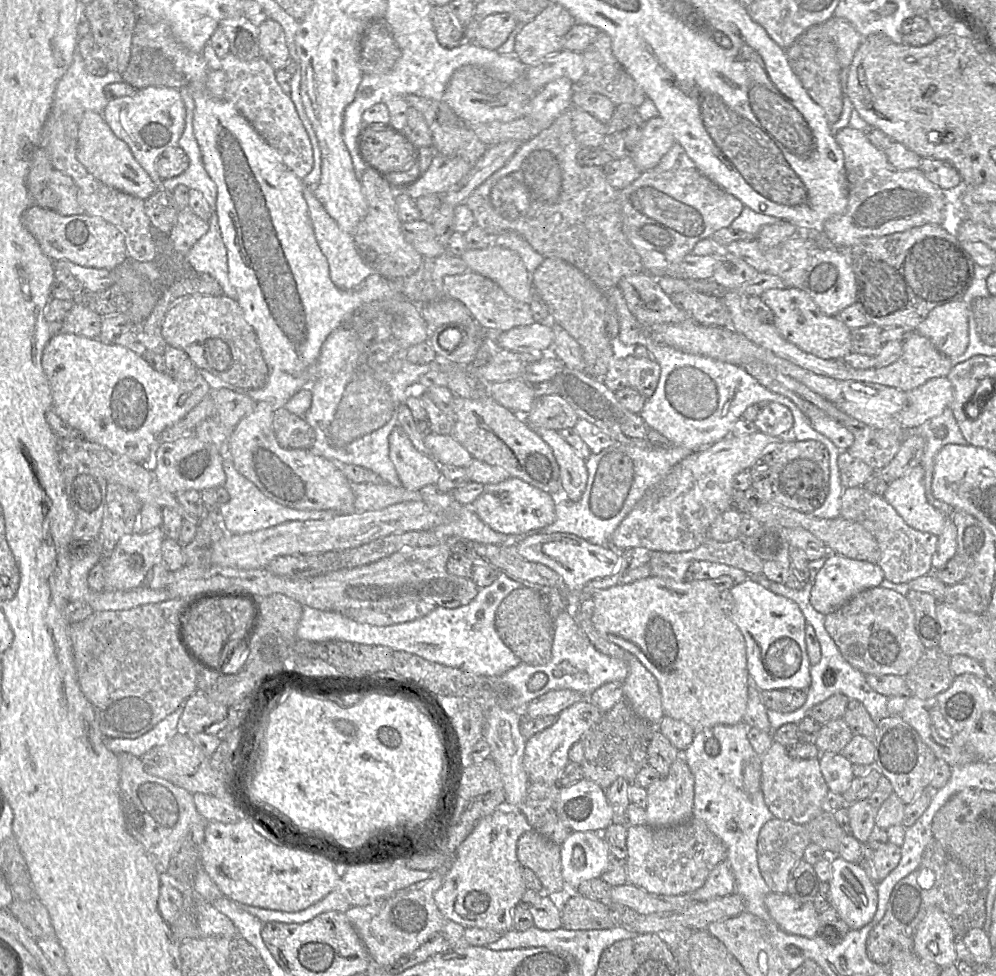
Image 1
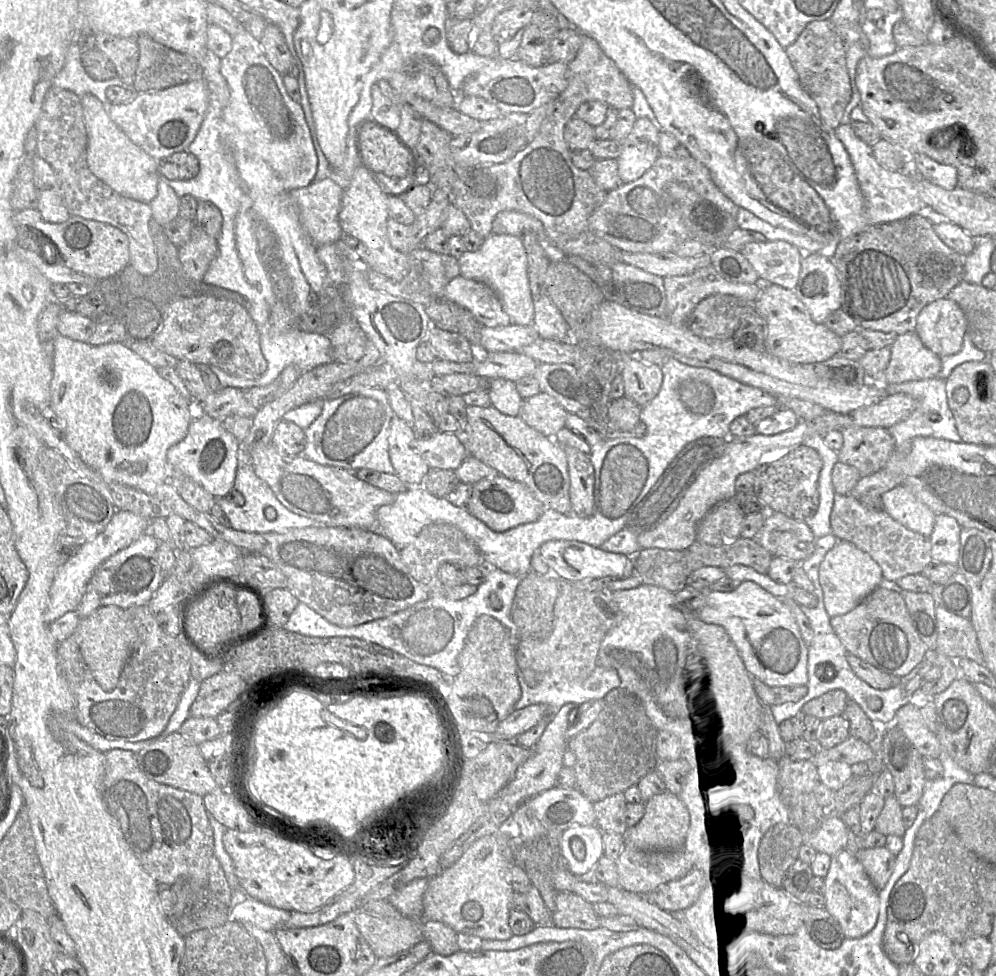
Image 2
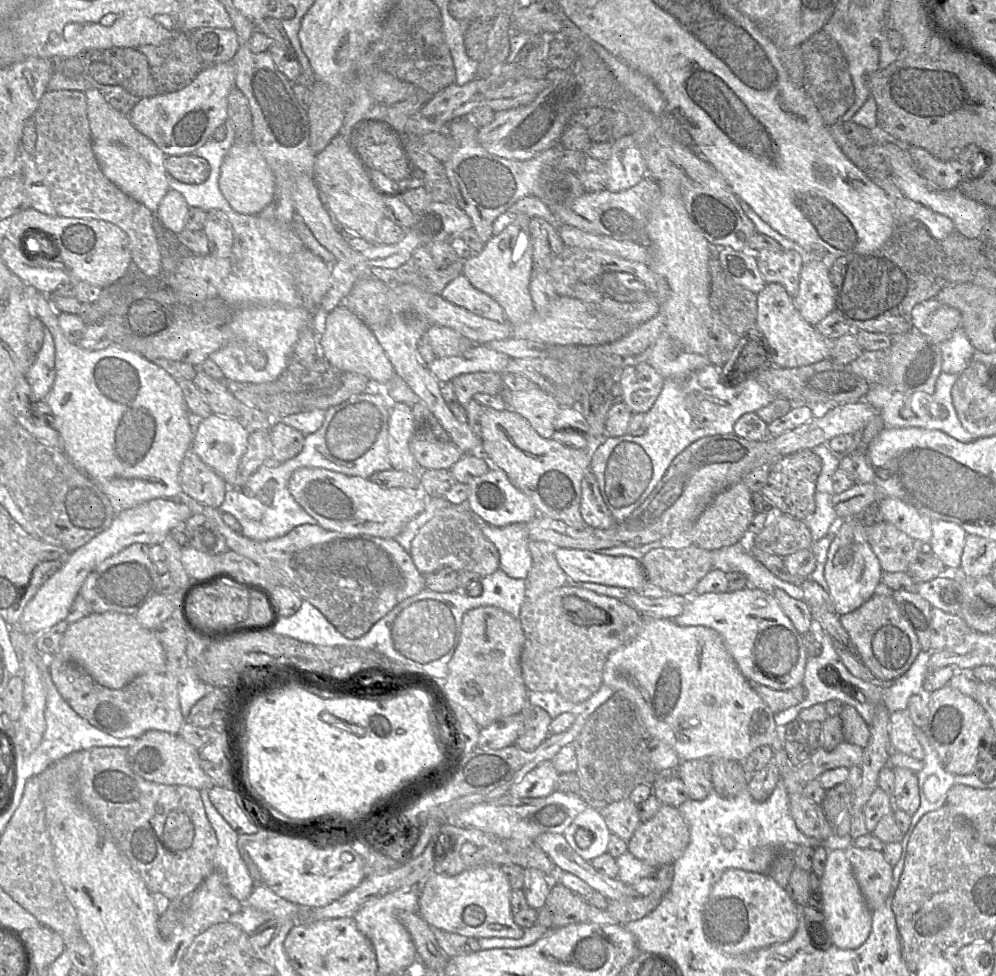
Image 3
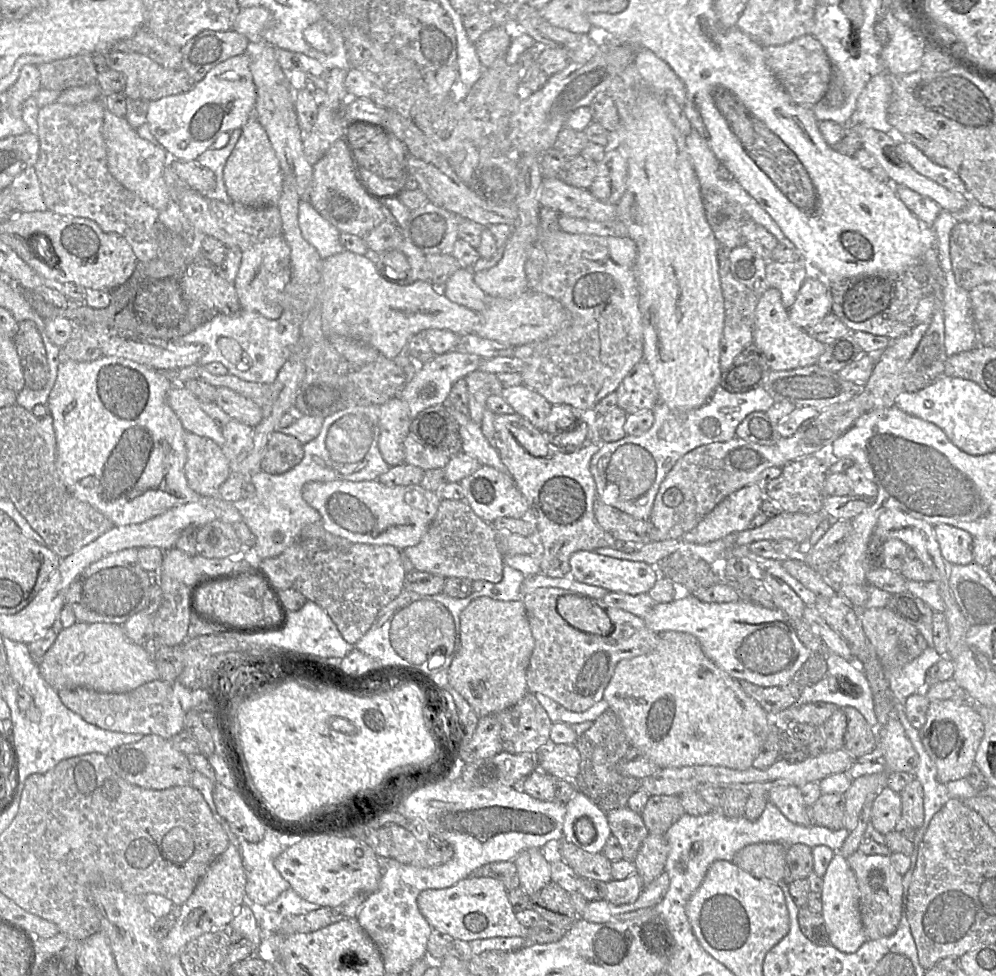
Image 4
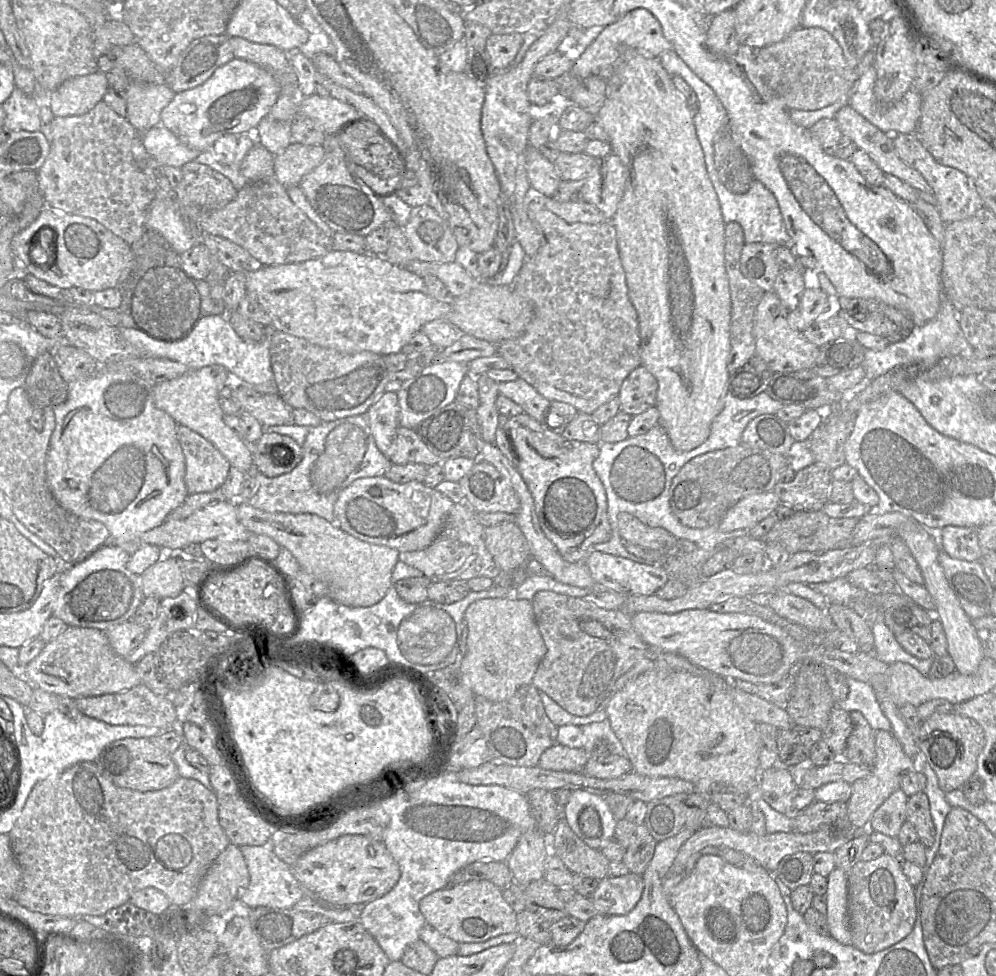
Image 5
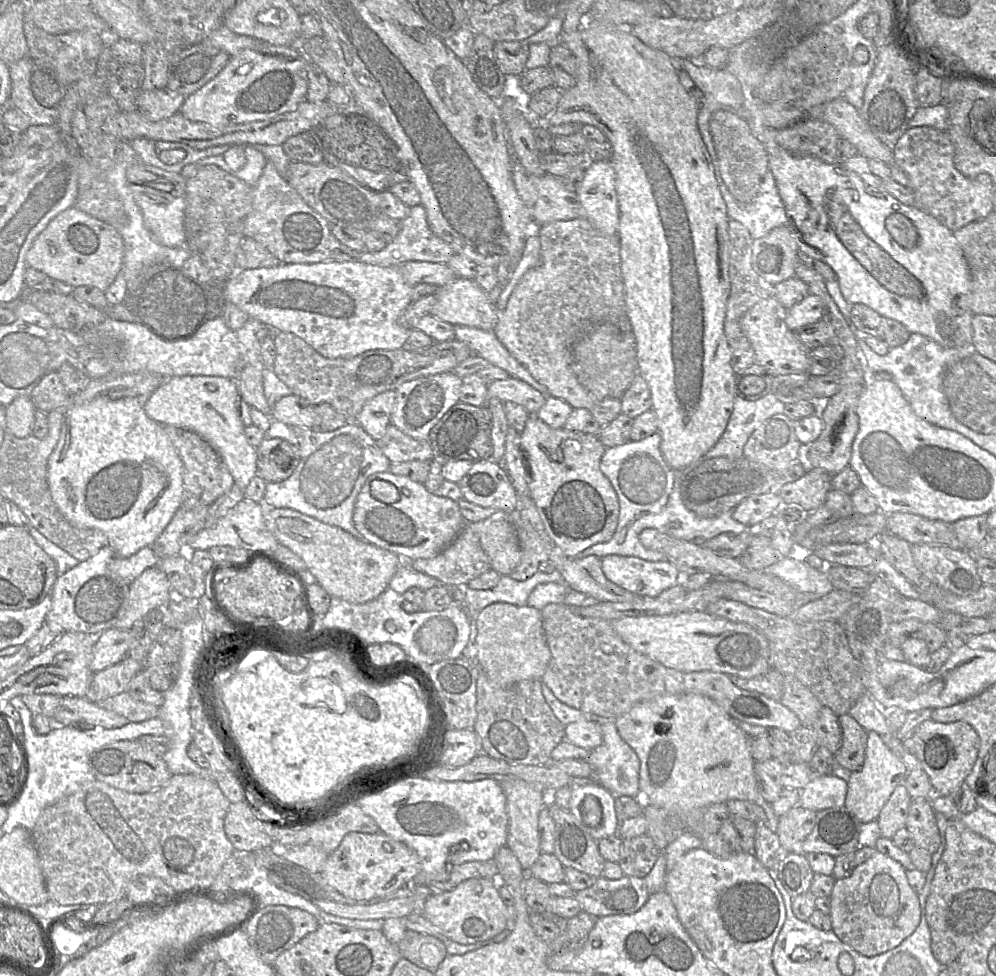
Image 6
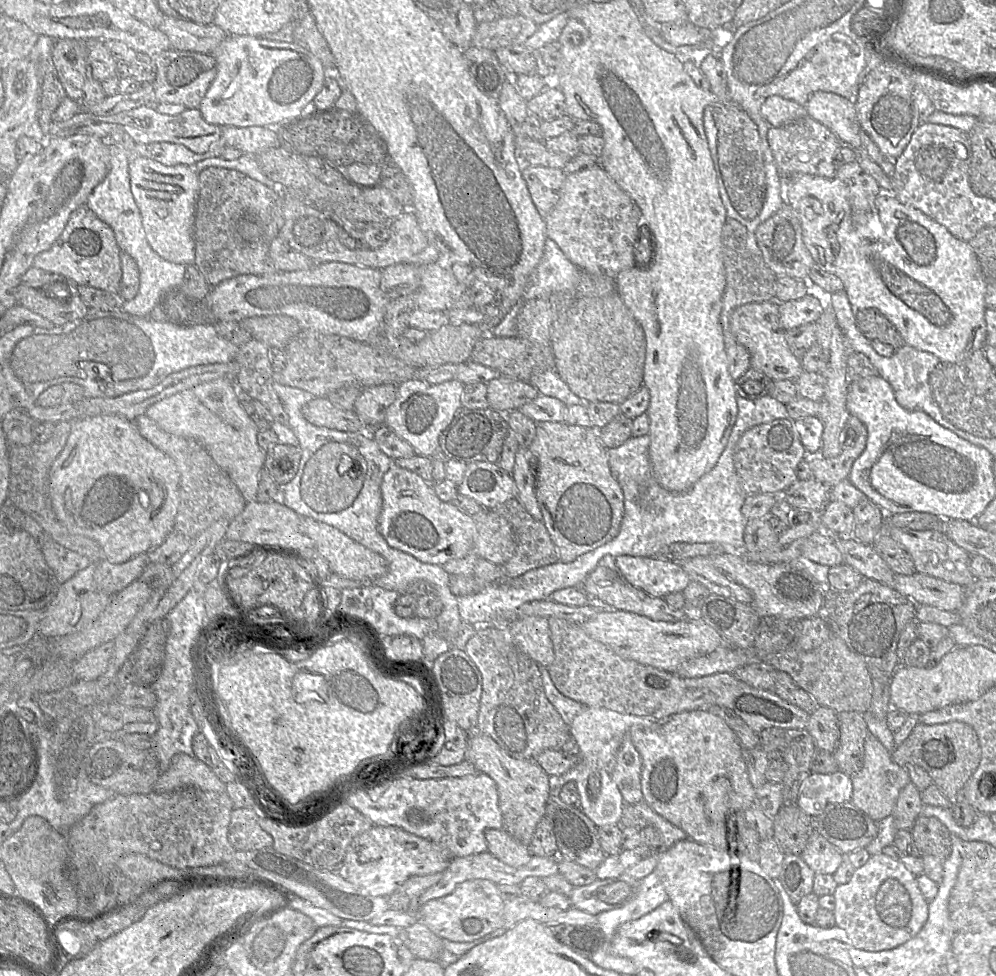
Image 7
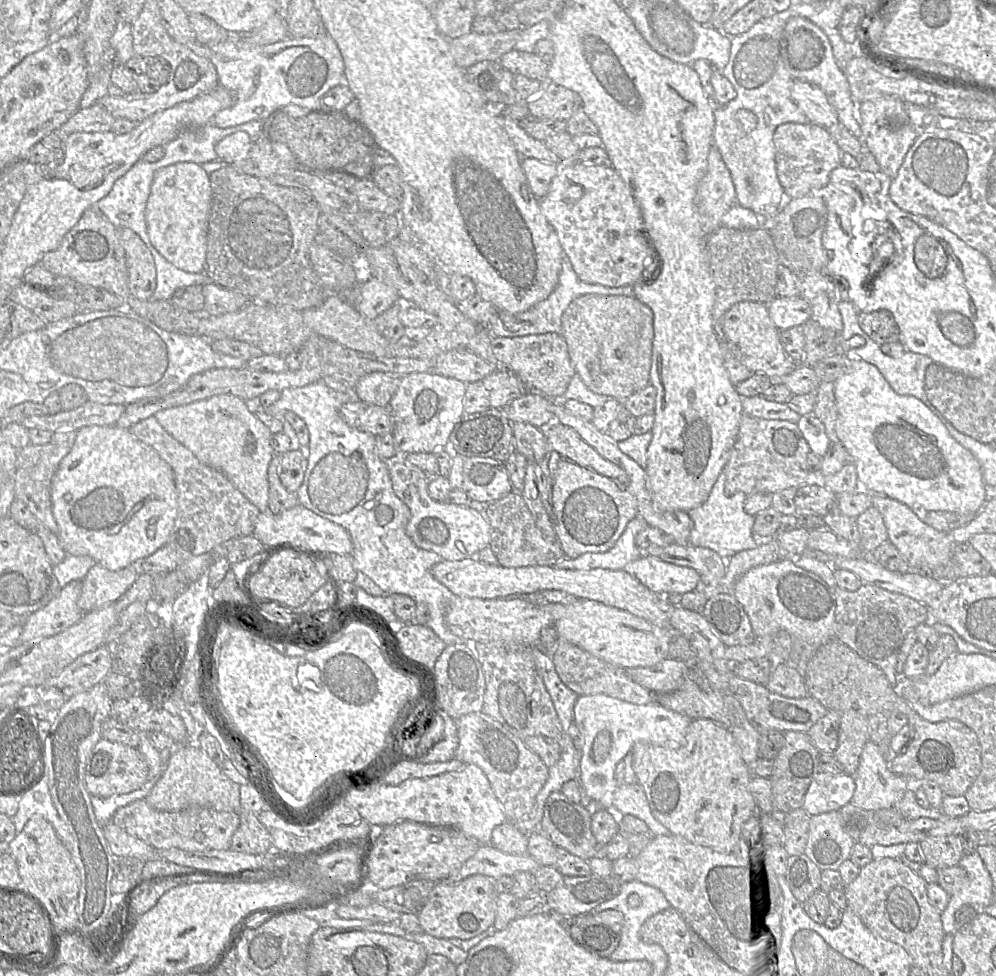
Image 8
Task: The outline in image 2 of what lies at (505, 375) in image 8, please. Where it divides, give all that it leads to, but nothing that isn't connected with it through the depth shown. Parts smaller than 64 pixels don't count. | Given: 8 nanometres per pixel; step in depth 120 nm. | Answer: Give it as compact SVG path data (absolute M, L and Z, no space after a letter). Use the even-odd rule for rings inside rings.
M539 392L523 400L518 416L542 435L553 438L565 427L567 414L554 397Z

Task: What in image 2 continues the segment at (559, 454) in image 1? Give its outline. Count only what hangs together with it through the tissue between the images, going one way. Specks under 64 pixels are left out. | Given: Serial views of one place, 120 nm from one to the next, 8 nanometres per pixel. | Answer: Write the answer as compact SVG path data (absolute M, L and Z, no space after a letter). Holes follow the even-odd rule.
M563 446L563 450L570 478L572 512L580 517L588 517L594 507L594 468L588 455L570 446Z

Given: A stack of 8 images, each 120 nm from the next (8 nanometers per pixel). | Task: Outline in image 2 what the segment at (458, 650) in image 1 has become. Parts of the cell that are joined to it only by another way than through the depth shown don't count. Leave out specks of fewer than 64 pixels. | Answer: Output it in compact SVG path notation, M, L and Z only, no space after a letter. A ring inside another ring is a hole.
M487 567L485 580L474 594L464 599L450 600L442 596L430 596L427 600L388 617L352 627L340 627L330 623L307 604L300 602L283 628L311 637L350 637L365 640L417 663L434 667L445 675L456 677L460 672L458 656L472 625L479 616L484 614L492 616L517 635L516 626L511 619L511 606L520 581L519 576L506 573L497 567Z

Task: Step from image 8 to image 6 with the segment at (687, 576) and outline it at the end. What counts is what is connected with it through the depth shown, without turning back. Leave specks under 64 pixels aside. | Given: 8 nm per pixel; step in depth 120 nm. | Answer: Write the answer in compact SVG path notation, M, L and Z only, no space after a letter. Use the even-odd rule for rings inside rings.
M606 555L602 559L602 570L608 580L640 596L658 597L665 589L681 582L683 574L668 560L648 561L634 556Z

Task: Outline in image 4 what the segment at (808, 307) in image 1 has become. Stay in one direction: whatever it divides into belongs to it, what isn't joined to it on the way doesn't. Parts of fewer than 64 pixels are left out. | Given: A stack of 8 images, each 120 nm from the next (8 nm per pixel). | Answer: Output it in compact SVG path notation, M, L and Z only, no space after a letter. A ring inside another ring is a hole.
M773 287L759 296L755 312L753 343L762 350L771 370L774 371L816 364L825 348L825 344L810 336L807 329L802 329L791 322L788 309L782 303L780 291Z

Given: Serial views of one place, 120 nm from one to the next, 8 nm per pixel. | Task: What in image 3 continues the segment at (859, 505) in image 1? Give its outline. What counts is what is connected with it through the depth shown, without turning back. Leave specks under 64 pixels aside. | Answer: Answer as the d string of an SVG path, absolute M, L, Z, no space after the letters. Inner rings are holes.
M883 521L865 526L866 538L877 556L882 571L906 572L909 565L928 547Z

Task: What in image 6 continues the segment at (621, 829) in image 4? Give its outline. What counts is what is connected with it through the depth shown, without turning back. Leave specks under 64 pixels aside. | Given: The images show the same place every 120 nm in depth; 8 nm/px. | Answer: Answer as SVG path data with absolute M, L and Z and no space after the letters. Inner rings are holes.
M647 834L622 839L621 855L618 861L624 875L644 878L653 868L661 854Z

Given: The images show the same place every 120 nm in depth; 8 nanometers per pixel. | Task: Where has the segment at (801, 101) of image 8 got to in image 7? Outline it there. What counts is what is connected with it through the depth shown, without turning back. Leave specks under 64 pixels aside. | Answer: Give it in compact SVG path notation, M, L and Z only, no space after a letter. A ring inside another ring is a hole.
M816 91L805 107L807 115L831 130L842 144L861 149L861 126L854 100L831 92Z

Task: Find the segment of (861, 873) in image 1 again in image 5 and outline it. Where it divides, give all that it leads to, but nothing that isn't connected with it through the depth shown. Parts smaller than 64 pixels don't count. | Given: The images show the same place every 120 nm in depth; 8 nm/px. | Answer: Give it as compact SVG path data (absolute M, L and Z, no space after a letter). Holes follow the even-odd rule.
M835 867L827 877L826 921L829 935L843 945L851 945L848 927L848 874Z

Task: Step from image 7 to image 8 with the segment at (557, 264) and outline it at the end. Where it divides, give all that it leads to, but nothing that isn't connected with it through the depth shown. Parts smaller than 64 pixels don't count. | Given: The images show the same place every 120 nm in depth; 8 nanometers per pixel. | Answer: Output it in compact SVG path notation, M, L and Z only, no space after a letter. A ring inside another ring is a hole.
M565 255L562 260L562 267L559 274L558 283L545 300L537 303L532 308L523 312L516 314L499 312L499 315L501 320L503 320L505 327L510 331L515 331L515 333L510 334L510 337L525 336L530 334L545 334L549 332L560 334L561 317L564 311L575 298L585 294L625 295L634 297L631 287L608 287L600 284L590 284L583 282L580 280L577 273L573 269L569 258L567 255Z

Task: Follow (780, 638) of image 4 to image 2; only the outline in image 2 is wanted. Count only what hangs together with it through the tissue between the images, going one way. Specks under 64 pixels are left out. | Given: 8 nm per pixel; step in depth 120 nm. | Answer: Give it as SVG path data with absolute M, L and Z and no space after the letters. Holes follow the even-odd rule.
M742 581L737 589L730 592L709 590L706 604L697 613L706 623L723 626L735 644L744 665L754 679L770 687L803 686L808 682L808 646L804 642L800 628L789 607L753 581Z

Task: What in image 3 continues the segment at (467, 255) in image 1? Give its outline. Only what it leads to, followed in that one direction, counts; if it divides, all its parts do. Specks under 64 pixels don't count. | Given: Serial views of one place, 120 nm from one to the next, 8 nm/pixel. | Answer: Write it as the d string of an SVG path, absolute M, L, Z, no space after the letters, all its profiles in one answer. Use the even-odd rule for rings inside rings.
M525 214L515 216L509 226L485 243L479 254L463 260L462 273L476 289L499 303L506 321L511 325L529 319L535 312L529 291L533 272L533 243L528 228L530 220Z

